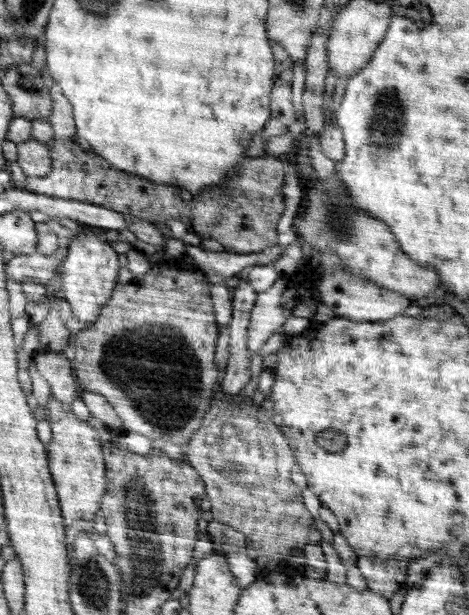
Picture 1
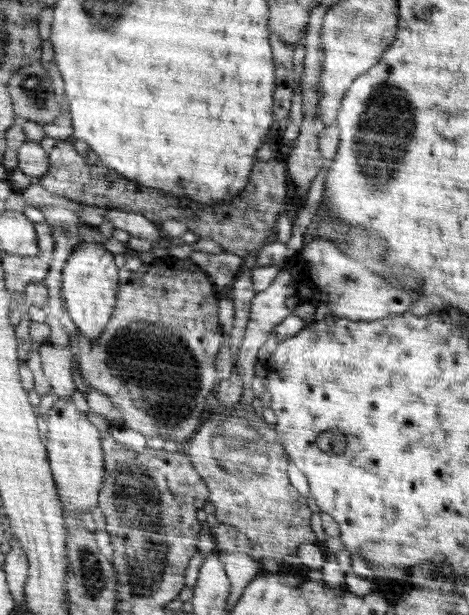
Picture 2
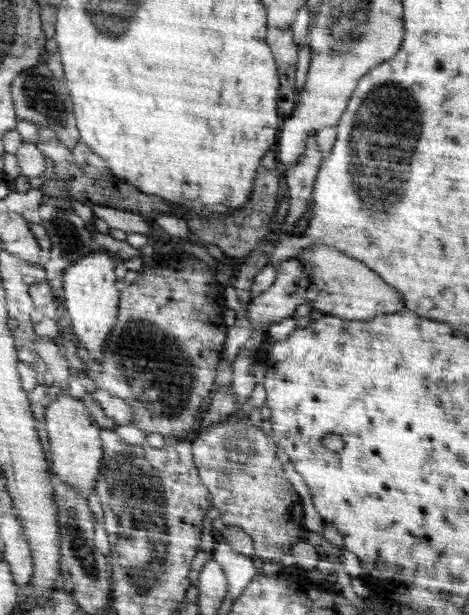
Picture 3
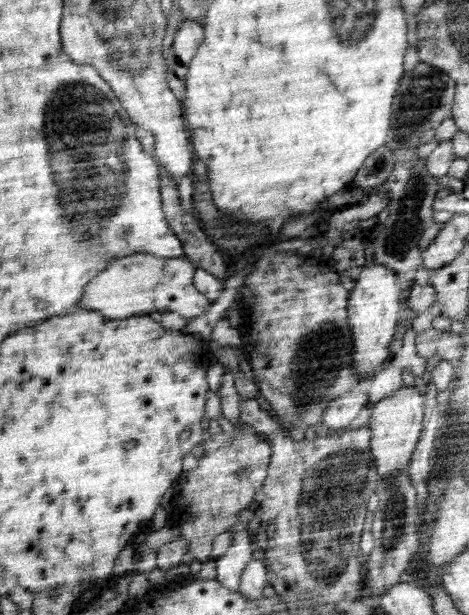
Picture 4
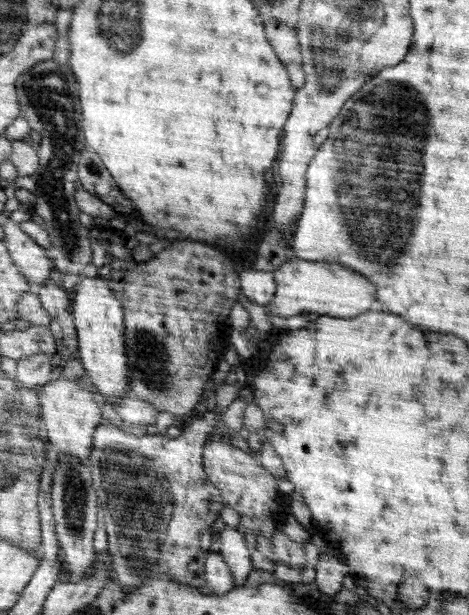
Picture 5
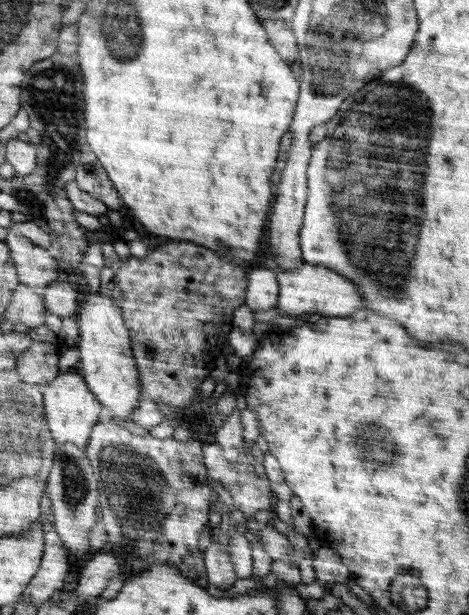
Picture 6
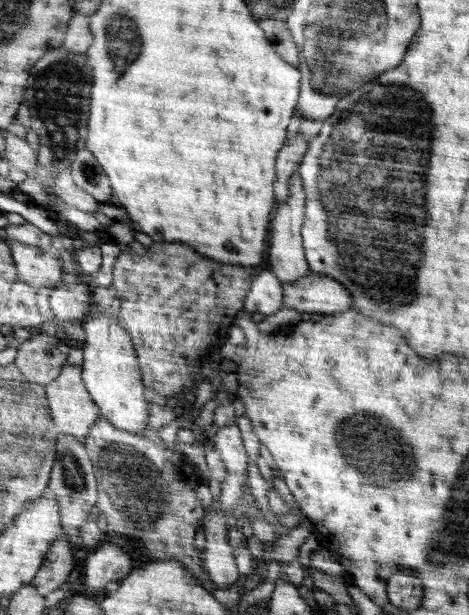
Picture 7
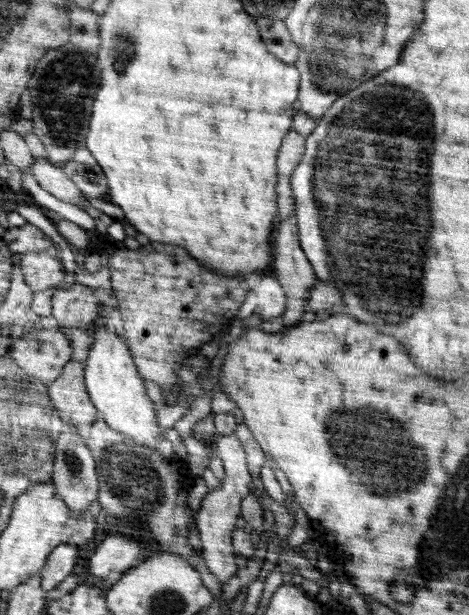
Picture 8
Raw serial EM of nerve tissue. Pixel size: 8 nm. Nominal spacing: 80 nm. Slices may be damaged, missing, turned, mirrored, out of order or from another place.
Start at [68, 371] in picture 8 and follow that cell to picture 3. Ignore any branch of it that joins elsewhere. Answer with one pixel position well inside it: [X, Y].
[76, 454]

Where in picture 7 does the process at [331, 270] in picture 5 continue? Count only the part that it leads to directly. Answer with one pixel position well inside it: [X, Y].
[315, 293]

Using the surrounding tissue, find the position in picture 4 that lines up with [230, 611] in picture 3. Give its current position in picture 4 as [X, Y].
[238, 611]

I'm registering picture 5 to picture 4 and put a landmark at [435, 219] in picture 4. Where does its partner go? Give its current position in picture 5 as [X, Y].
[33, 219]

